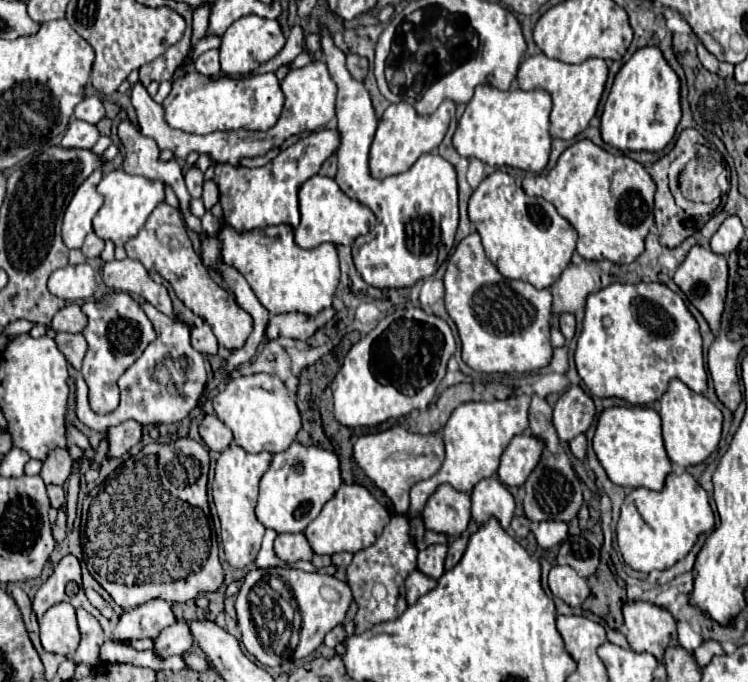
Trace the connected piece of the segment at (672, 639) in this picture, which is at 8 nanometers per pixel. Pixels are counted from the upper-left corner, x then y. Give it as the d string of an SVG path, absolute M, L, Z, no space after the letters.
M630 602L624 606L626 638L634 652L650 652L658 662L664 660L668 646L678 646L676 620L664 608L650 602Z

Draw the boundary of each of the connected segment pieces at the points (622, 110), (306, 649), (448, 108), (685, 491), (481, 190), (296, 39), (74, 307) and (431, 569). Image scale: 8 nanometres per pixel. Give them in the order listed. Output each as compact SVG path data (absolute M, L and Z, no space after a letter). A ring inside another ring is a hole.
M640 48L616 74L608 100L602 112L602 138L616 150L660 152L676 134L682 118L680 108L680 78L664 60L660 48Z
M256 568L246 574L244 584L236 594L236 612L238 628L242 632L242 644L264 666L282 666L290 660L306 658L322 644L322 638L334 626L344 622L350 602L350 586L336 580L334 576L308 574L292 568ZM324 586L334 588L334 592L338 592L338 600L326 600L322 596Z
M444 100L436 108L434 114L418 116L416 110L408 102L390 104L386 108L384 116L380 118L374 142L370 146L370 174L374 178L386 178L386 176L406 172L422 154L434 152L440 146L440 142L448 130L452 108L454 108L454 102Z
M674 470L668 474L662 492L634 488L626 496L616 524L616 538L628 566L638 572L652 572L674 566L692 550L698 536L712 528L714 514L706 490L686 470Z
M496 170L482 180L468 200L468 218L482 236L490 262L502 276L522 280L534 288L550 288L576 250L578 234L556 208L540 196L526 196L508 172Z
M294 24L290 28L288 40L286 40L286 46L282 48L282 52L276 54L270 62L262 64L260 66L260 72L276 72L280 66L290 64L302 50L304 50L304 30L302 30L300 24Z
M72 302L72 304L66 304L62 310L56 312L56 316L52 320L52 330L76 334L76 332L84 330L86 322L88 320L86 320L86 314L80 310L80 304Z
M432 544L418 554L418 570L428 574L430 578L440 578L444 574L444 558L446 558L444 544Z

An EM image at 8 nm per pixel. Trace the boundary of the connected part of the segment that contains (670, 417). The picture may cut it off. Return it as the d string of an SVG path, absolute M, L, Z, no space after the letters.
M672 380L664 396L660 398L660 418L662 418L662 432L664 432L664 446L668 458L682 466L694 466L704 462L720 442L722 432L722 412L714 406L704 394L692 392L684 382Z

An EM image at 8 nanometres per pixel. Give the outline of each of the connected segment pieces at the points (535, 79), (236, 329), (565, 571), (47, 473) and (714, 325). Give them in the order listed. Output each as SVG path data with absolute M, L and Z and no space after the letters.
M534 54L520 64L518 70L518 84L522 90L546 90L552 96L552 126L550 136L570 140L578 136L582 130L588 128L592 116L598 110L606 80L608 80L608 66L602 58L590 58L582 64L564 64L560 60L552 60L546 54Z
M160 202L156 210L150 214L150 218L146 220L146 226L140 230L140 234L126 242L126 252L130 258L140 260L146 270L154 268L164 280L168 280L176 296L196 316L204 318L210 324L220 346L224 346L226 350L238 350L246 344L252 332L252 316L236 304L234 296L222 284L218 284L210 276L206 266L200 262L200 256L194 252L194 246L188 238L178 208Z
M554 566L550 570L548 586L550 586L554 596L562 598L572 608L580 606L590 594L586 580L580 578L570 566Z
M52 450L52 454L48 454L48 458L44 460L40 478L46 484L56 484L56 486L64 486L64 482L68 480L72 468L72 460L68 458L66 450Z
M694 246L688 252L686 260L678 266L678 270L674 274L674 282L686 294L686 298L702 312L702 316L710 324L712 332L716 334L716 330L720 326L720 314L724 310L724 298L726 298L726 282L728 282L728 264L726 264L726 258L722 254L712 252L710 248Z

